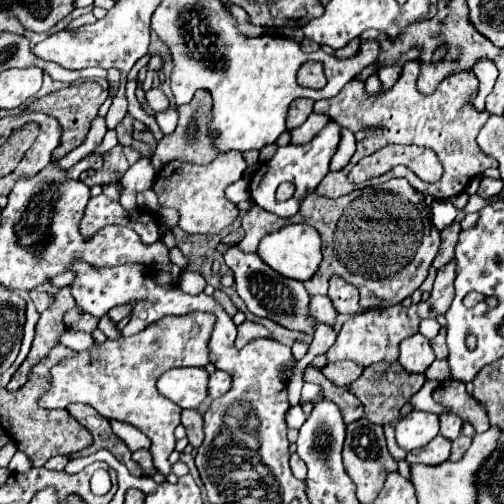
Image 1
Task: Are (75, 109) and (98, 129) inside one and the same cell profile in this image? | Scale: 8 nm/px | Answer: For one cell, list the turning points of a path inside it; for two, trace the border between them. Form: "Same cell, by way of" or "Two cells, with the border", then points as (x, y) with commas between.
Two cells, with the border (52, 159), (64, 158), (75, 148), (81, 146), (91, 129), (94, 119), (98, 116)

